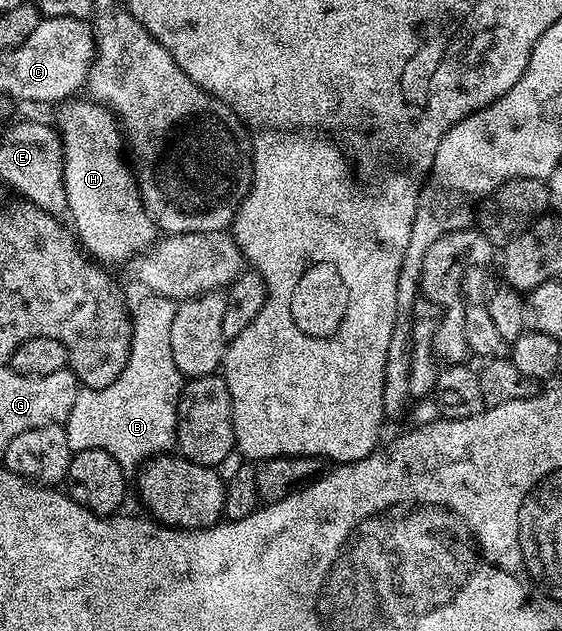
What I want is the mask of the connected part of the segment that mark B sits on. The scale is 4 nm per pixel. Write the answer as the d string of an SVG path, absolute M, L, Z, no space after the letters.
M147 293L132 310L132 348L128 364L112 384L99 390L79 389L76 404L64 423L68 436L68 448L72 452L80 450L103 450L108 452L127 472L134 472L149 458L175 449L178 441L178 398L182 395L184 379L172 360L172 316L176 309L173 298Z

